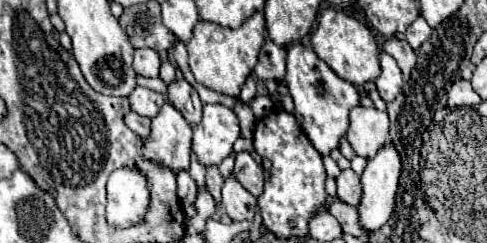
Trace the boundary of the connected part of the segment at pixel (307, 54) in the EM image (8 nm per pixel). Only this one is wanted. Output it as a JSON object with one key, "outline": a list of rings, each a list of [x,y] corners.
{"outline":[[[295,43],[287,47],[287,87],[295,103],[295,111],[301,117],[301,127],[307,139],[321,155],[329,155],[339,147],[339,141],[349,129],[349,111],[361,105],[361,97],[367,95],[357,85],[341,79],[325,61],[321,61],[309,47]]]}

